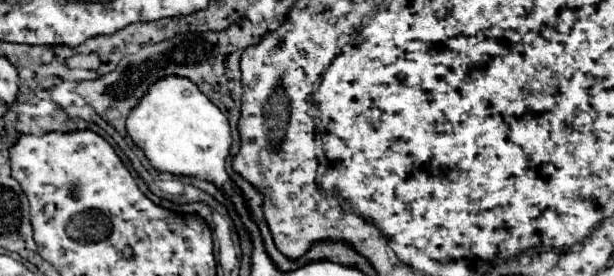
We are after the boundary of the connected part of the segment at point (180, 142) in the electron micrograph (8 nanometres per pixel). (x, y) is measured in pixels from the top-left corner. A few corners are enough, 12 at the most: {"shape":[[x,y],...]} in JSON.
{"shape":[[191,79],[149,85],[127,133],[159,171],[233,183],[229,121]]}

